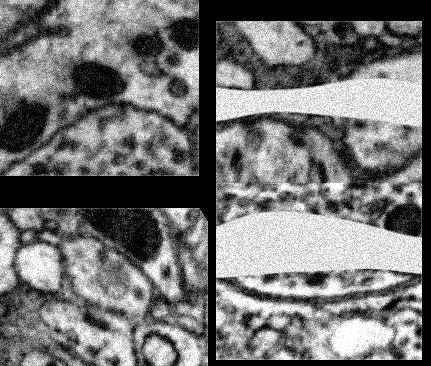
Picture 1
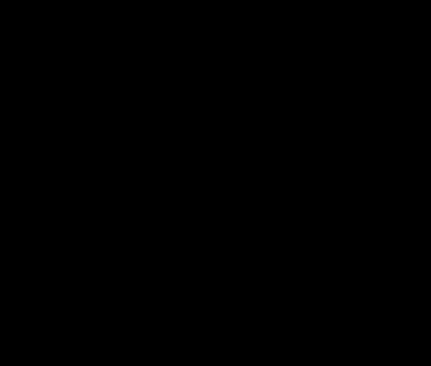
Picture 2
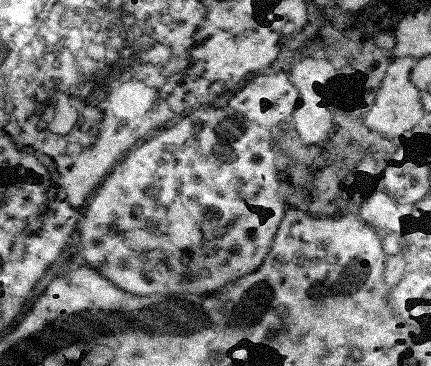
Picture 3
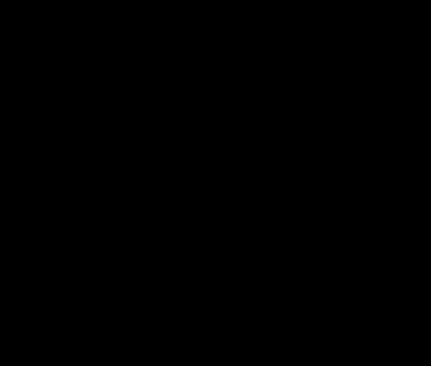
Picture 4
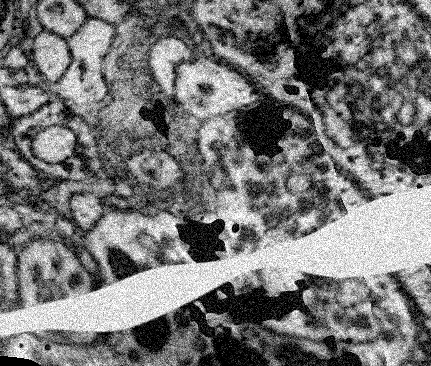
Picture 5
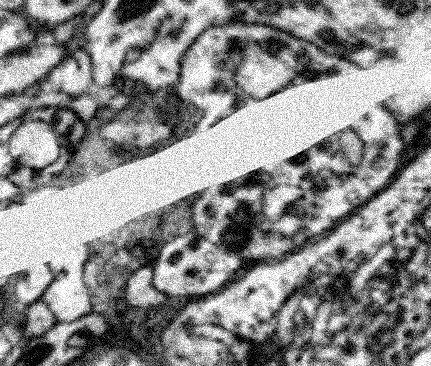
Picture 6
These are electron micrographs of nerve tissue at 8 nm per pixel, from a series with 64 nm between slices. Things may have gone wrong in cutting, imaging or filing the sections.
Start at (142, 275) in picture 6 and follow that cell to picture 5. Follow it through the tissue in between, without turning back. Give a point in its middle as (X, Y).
(167, 53)

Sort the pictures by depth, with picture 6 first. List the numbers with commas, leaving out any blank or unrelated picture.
6, 5, 3, 1

